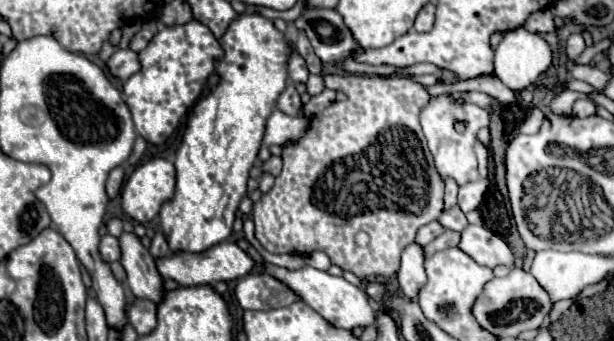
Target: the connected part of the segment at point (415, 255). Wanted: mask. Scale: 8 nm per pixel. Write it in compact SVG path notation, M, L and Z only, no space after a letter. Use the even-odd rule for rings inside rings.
M416 242L406 246L402 252L402 264L398 270L398 284L406 298L412 298L416 302L420 290L426 282L426 270L424 270L424 248Z

